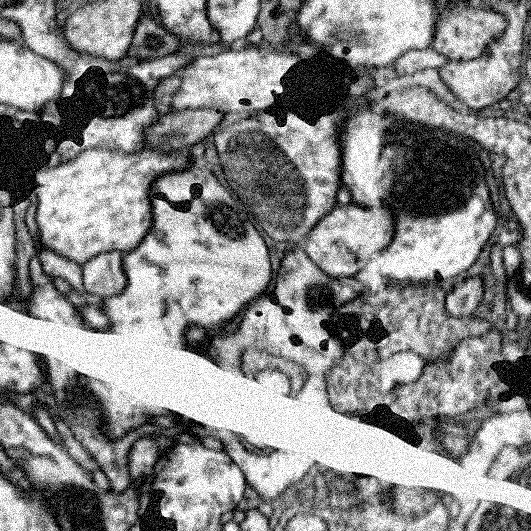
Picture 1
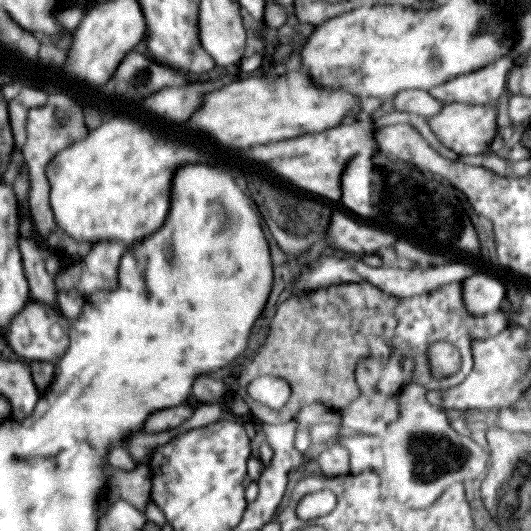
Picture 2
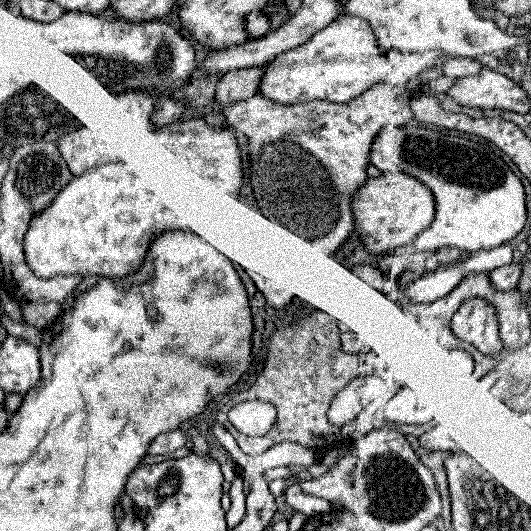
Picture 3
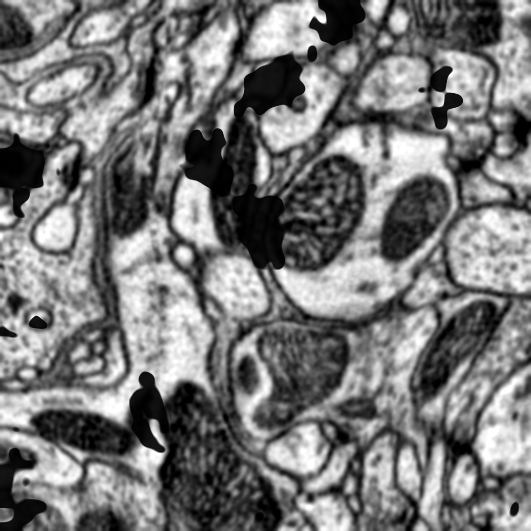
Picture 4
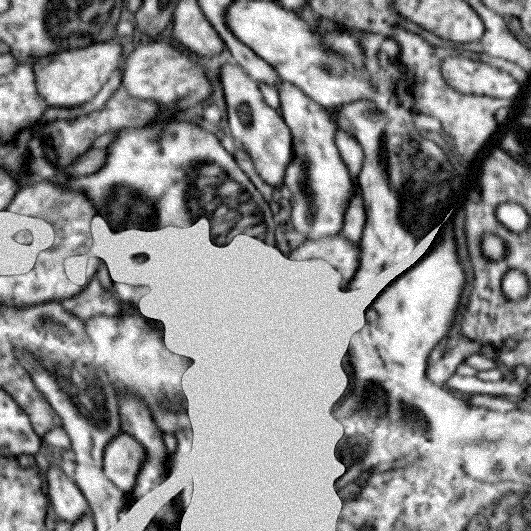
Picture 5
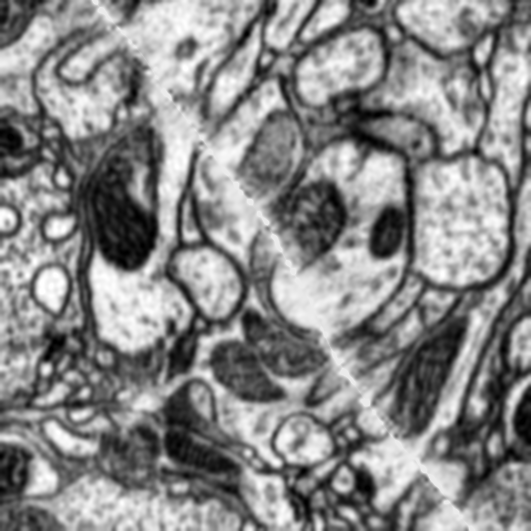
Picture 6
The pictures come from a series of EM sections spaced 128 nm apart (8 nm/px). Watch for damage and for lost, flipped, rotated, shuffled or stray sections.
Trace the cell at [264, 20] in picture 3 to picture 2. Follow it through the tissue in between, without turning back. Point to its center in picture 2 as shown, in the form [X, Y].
[222, 34]

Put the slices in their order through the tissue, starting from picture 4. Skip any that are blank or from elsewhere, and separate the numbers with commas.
4, 5, 6, 1, 2, 3

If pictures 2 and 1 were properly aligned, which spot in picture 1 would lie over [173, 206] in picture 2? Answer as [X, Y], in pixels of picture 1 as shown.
[165, 217]

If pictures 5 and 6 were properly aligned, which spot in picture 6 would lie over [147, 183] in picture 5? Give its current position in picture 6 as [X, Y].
[384, 181]

